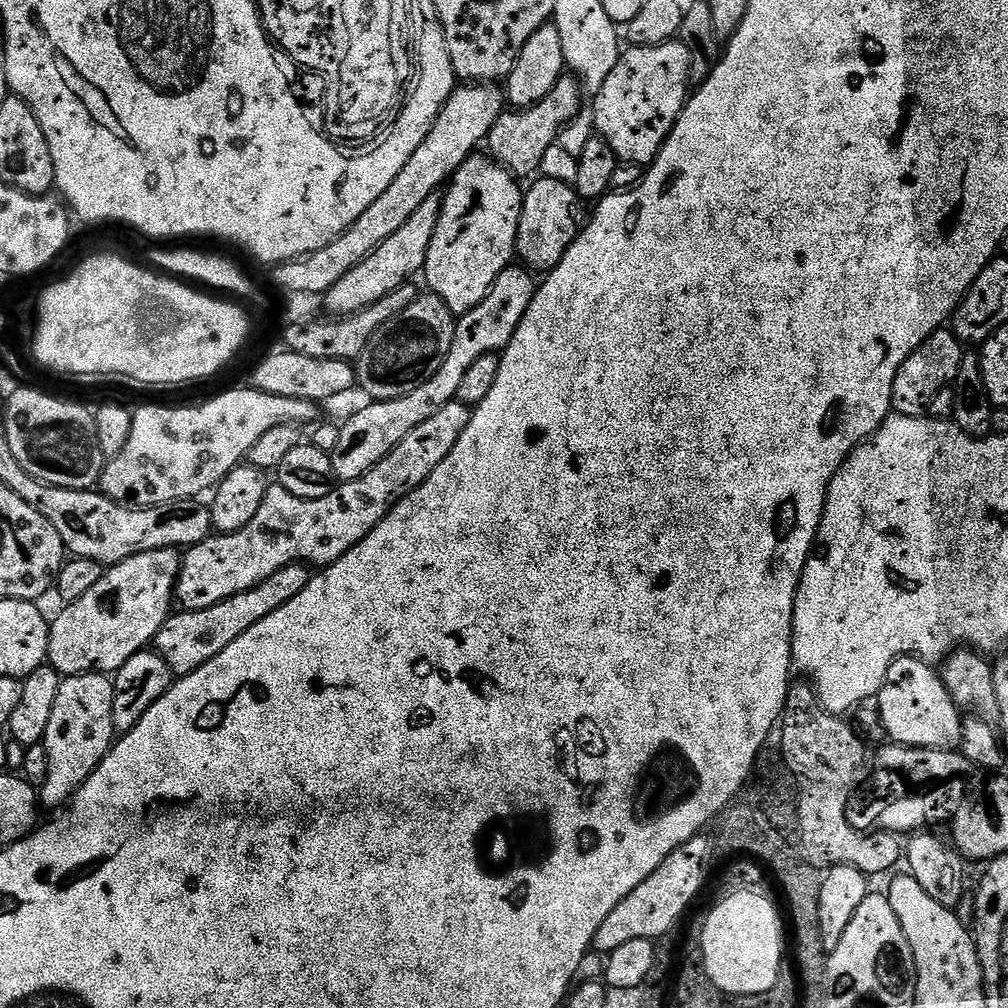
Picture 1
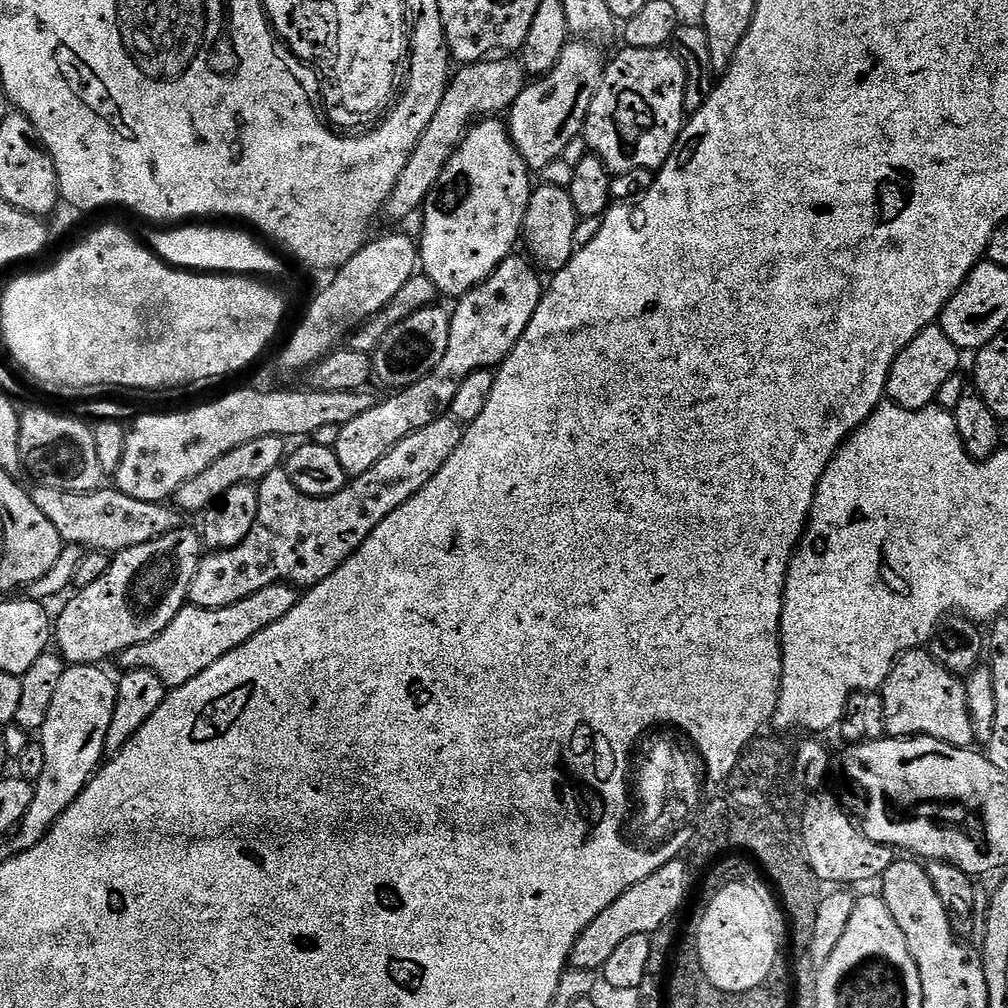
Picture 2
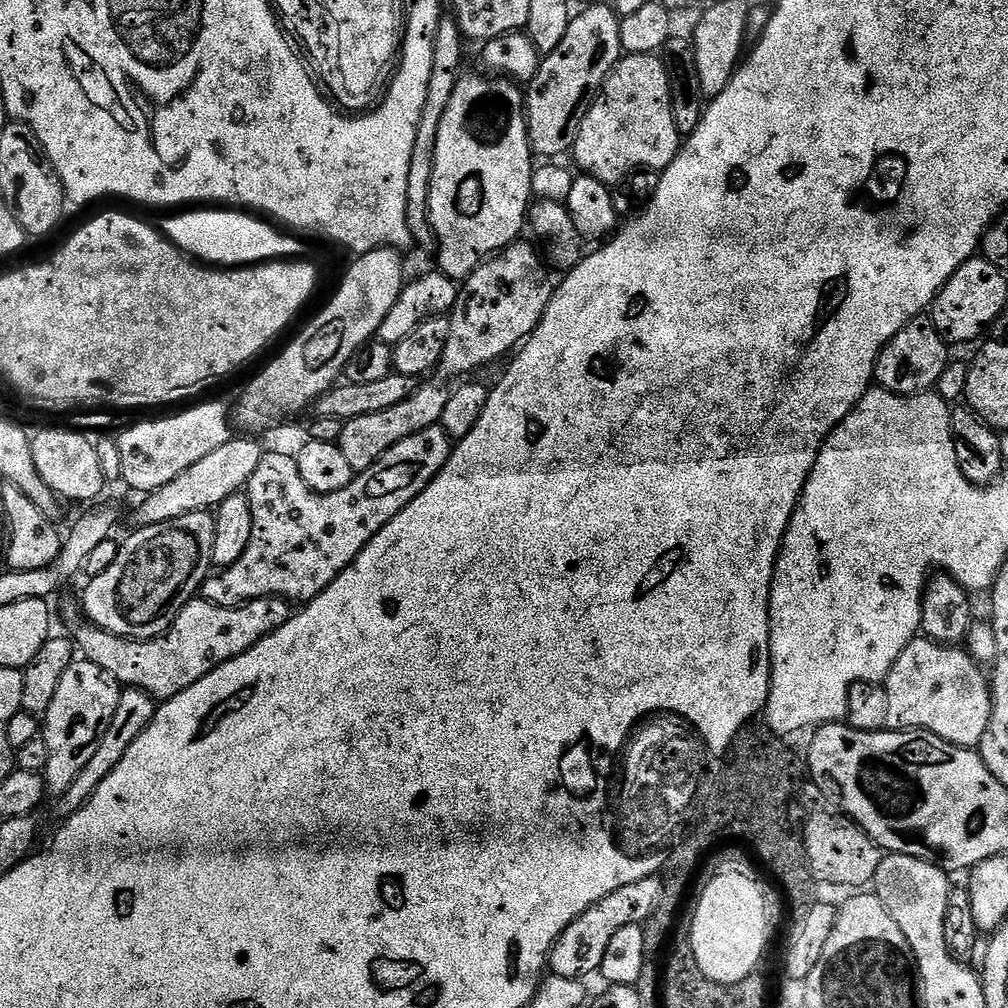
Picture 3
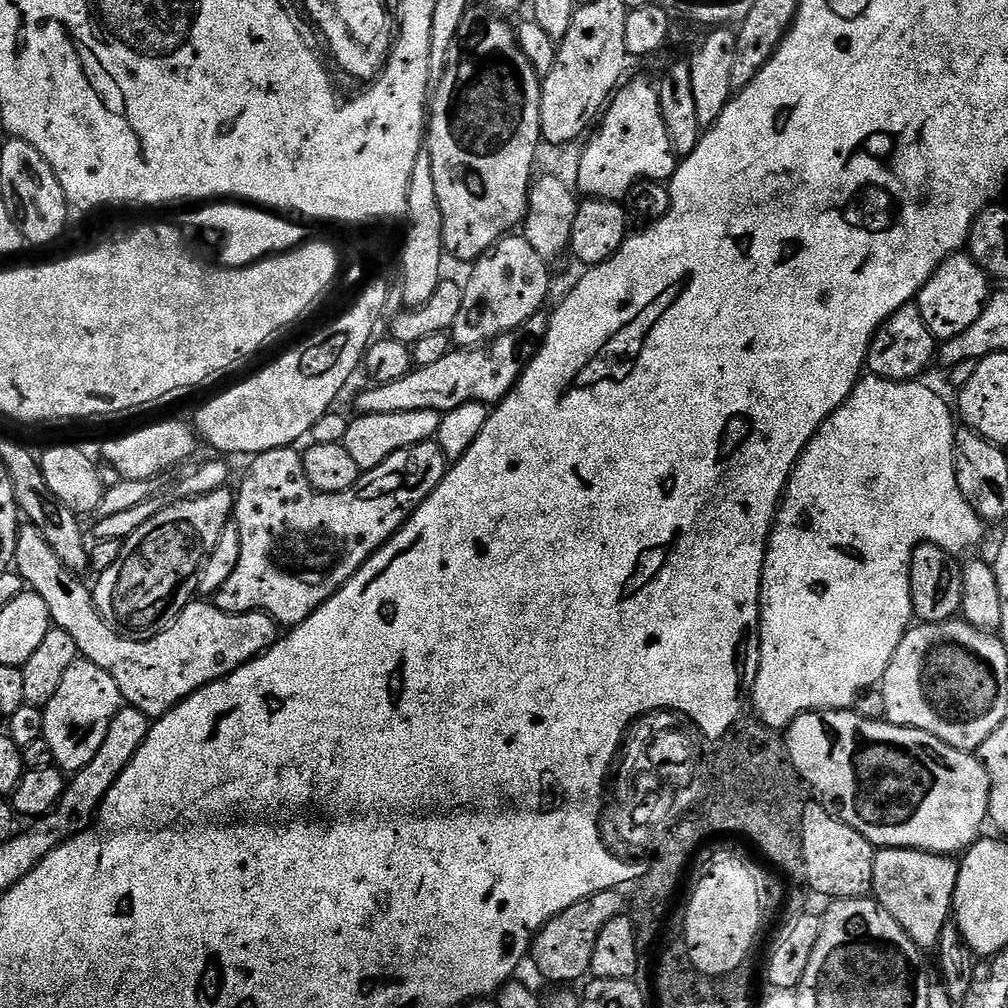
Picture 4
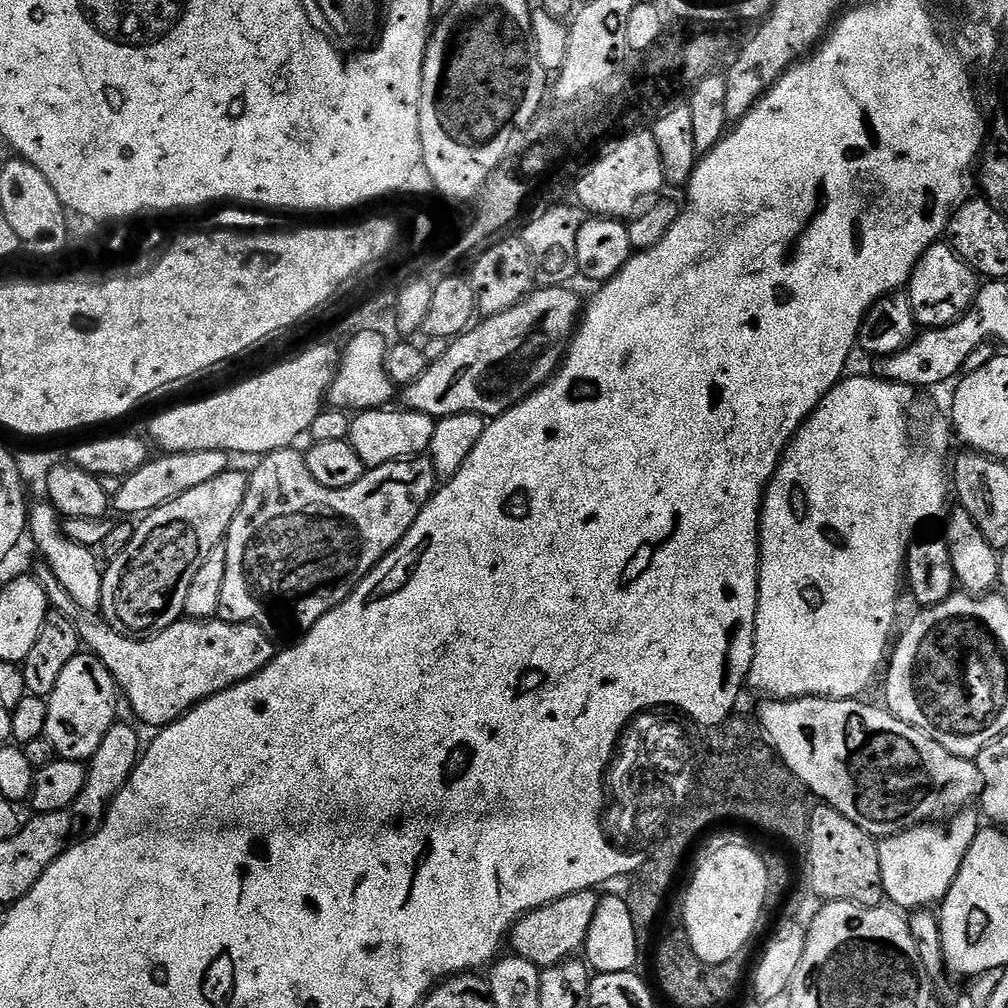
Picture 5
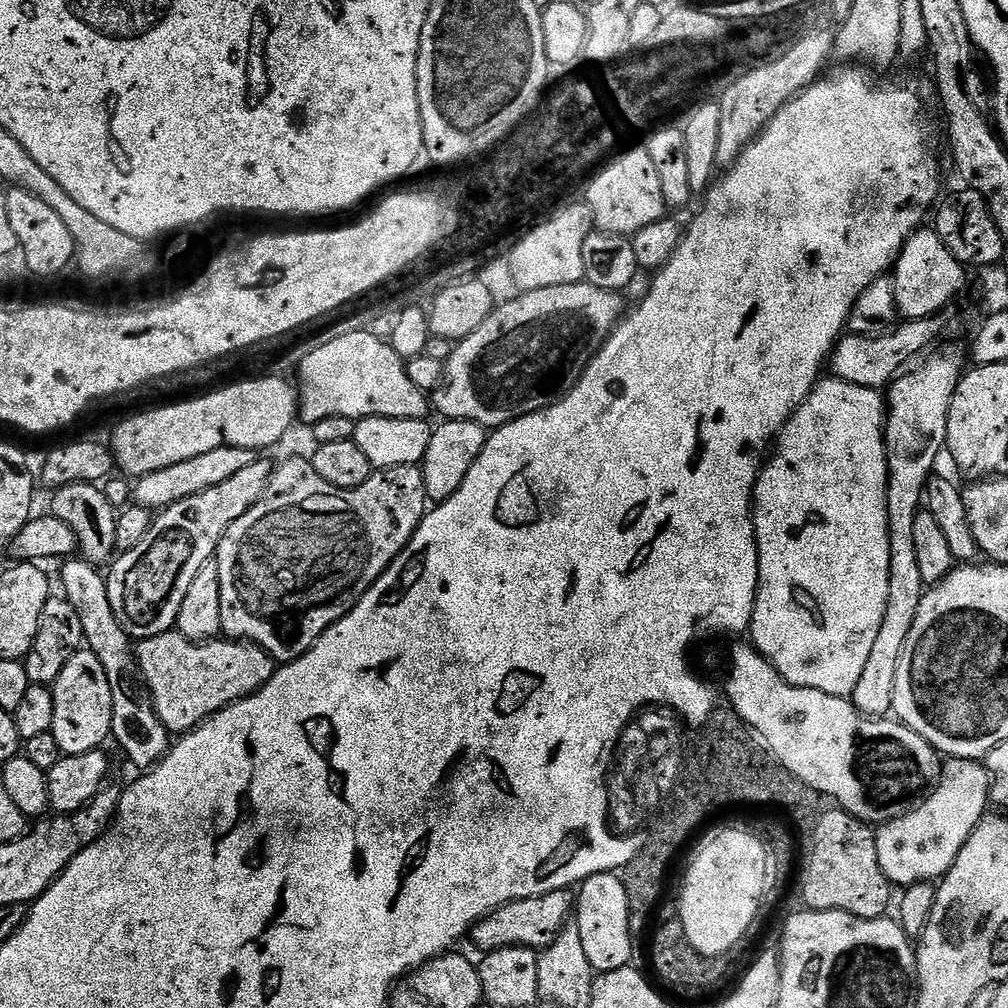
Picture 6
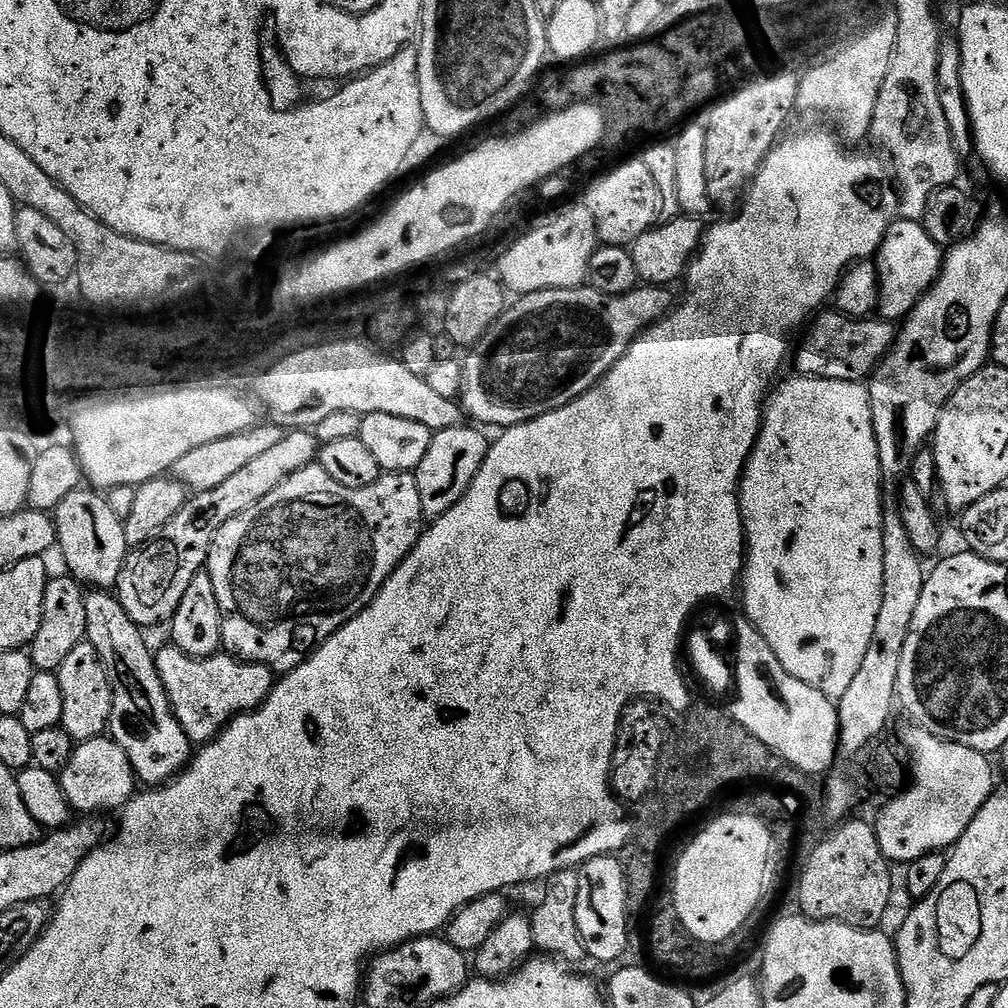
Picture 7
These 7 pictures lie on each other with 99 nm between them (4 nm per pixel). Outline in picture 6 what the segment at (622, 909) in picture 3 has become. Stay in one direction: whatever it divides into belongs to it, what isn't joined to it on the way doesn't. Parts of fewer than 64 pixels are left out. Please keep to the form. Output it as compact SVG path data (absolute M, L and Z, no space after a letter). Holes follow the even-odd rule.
M567 887L554 890L550 894L503 904L501 908L494 910L472 927L470 941L472 940L473 946L480 951L480 954L514 947L537 950L549 948L554 938L558 938L561 930L573 919L577 901L577 893L571 887Z

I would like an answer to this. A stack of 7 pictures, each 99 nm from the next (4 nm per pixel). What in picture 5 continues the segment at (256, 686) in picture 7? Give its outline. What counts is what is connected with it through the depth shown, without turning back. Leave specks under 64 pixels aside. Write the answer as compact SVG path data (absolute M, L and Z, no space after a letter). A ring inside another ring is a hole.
M84 614L75 621L80 631L80 643L91 655L97 656L116 679L116 687L128 699L135 719L141 725L149 724L152 730L167 728L175 720L181 720L191 708L206 698L224 692L235 684L248 680L267 666L277 654L278 648L272 637L253 624L231 624L219 618L210 620L189 620L181 618L166 630L145 640L130 640L120 636L105 620L96 614Z

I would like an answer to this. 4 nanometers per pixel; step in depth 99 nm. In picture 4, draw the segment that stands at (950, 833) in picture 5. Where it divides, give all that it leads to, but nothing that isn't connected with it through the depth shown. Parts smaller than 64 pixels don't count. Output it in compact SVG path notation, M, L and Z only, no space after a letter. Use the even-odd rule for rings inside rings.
M882 848L874 858L874 882L871 895L877 904L895 918L898 926L910 934L921 950L935 949L944 925L954 912L959 863L937 852L919 852L913 848Z

